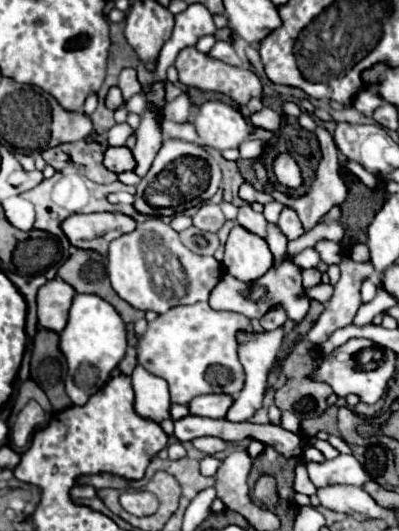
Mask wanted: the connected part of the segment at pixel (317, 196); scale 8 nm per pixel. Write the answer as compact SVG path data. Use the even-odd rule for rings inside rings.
M317 127L317 139L323 151L323 159L317 169L317 177L311 183L309 191L297 199L293 207L303 223L303 229L309 231L333 205L341 205L347 197L347 187L339 177L339 161L337 161L337 147L333 137L327 129Z

